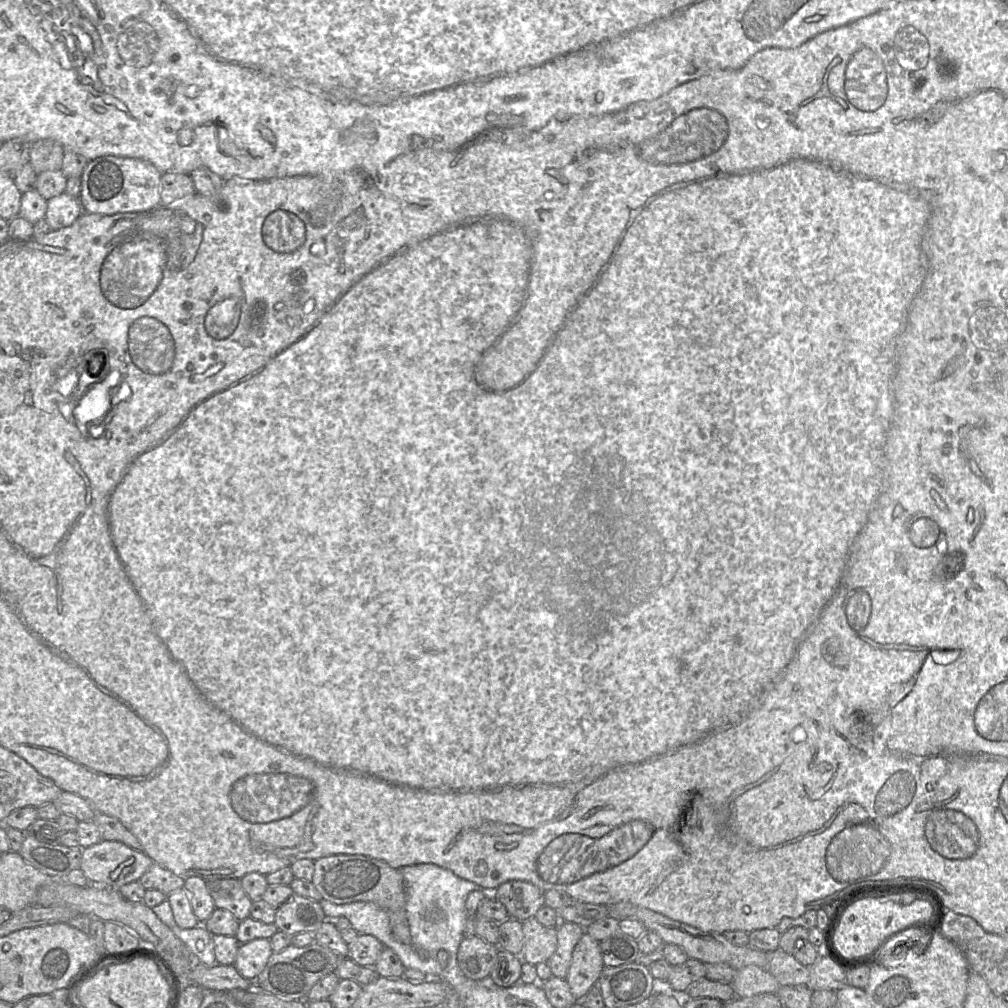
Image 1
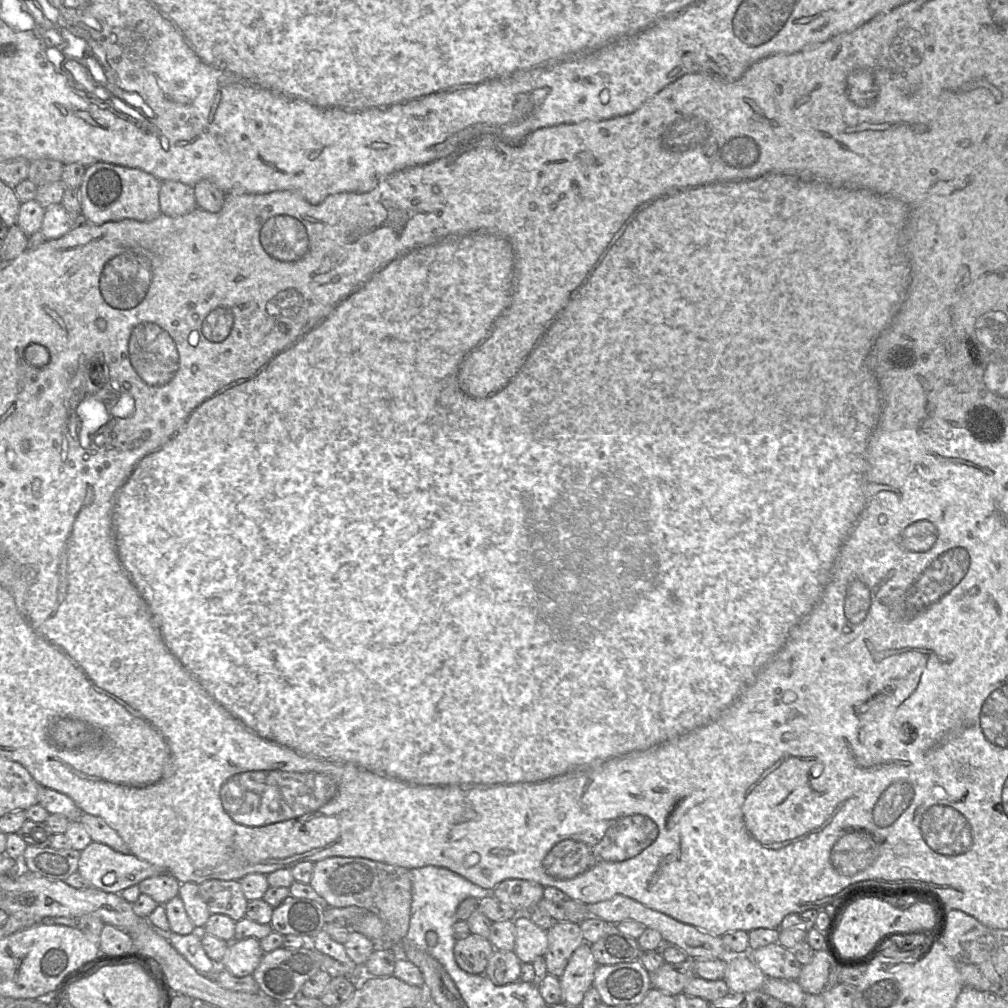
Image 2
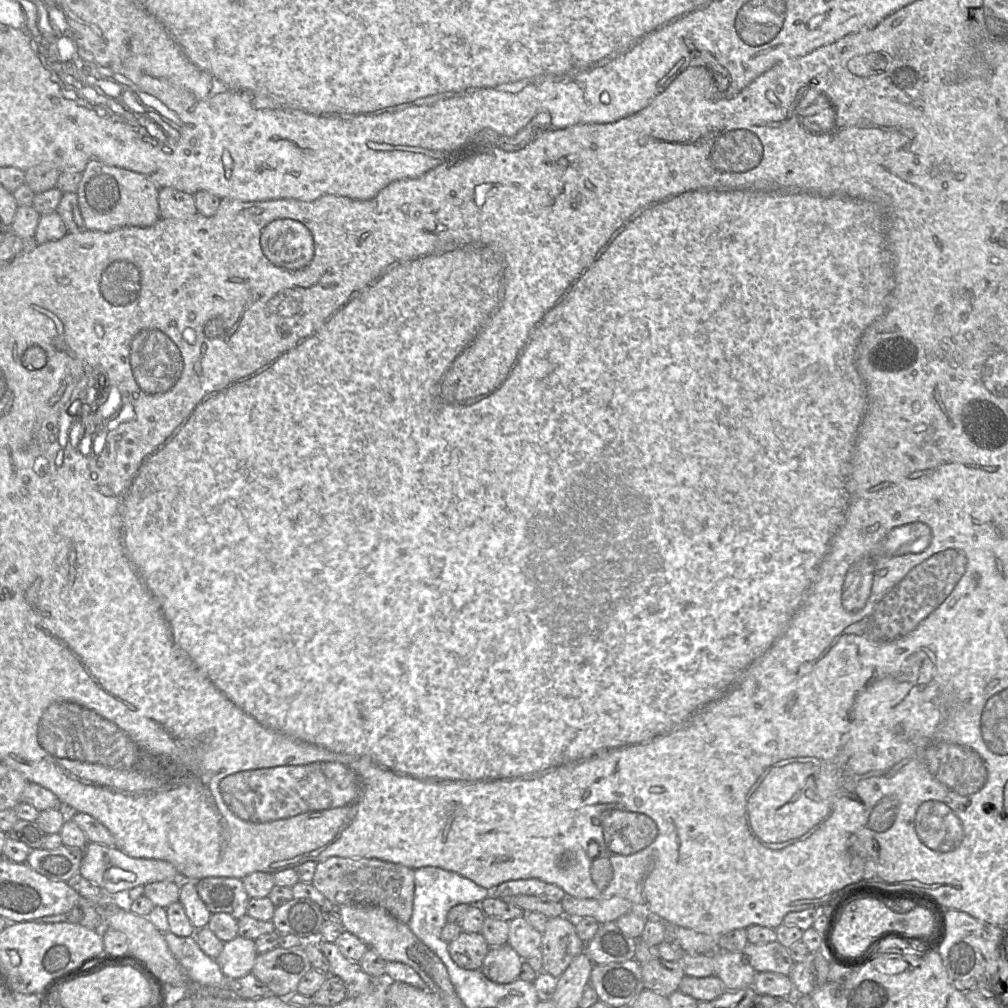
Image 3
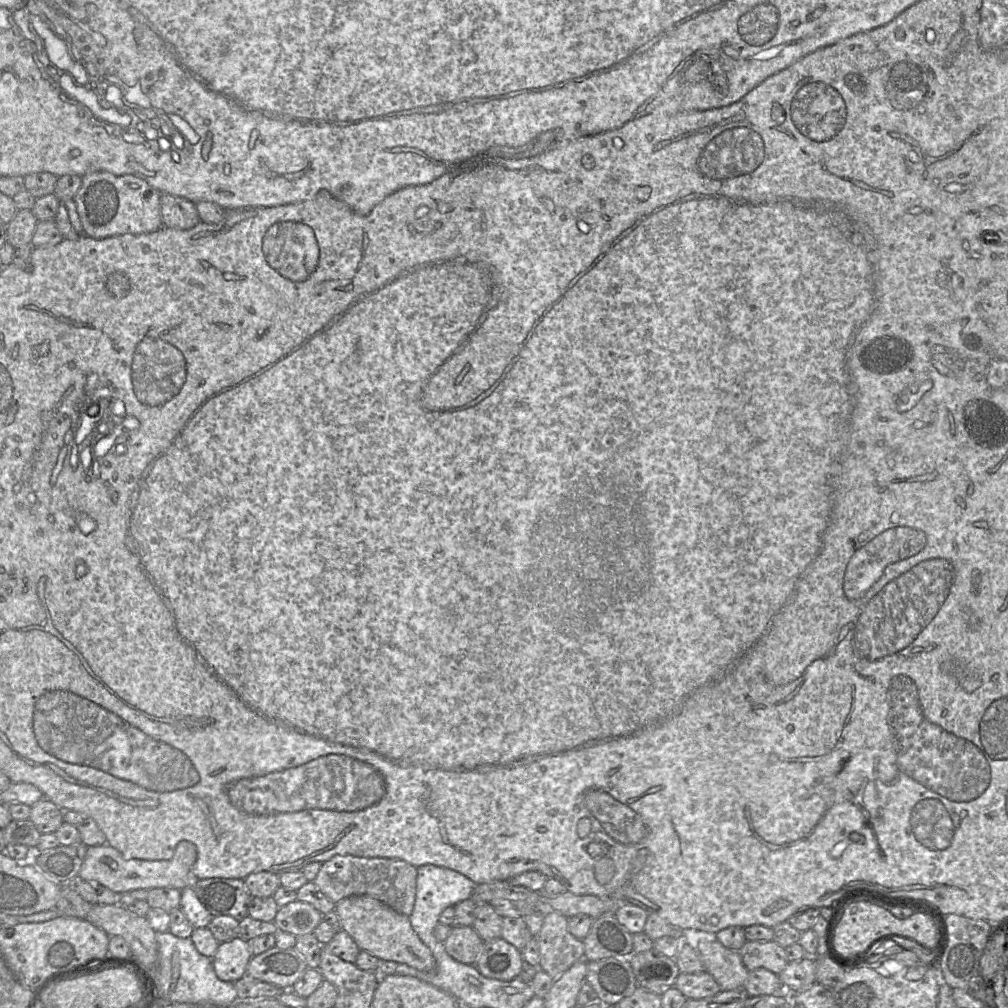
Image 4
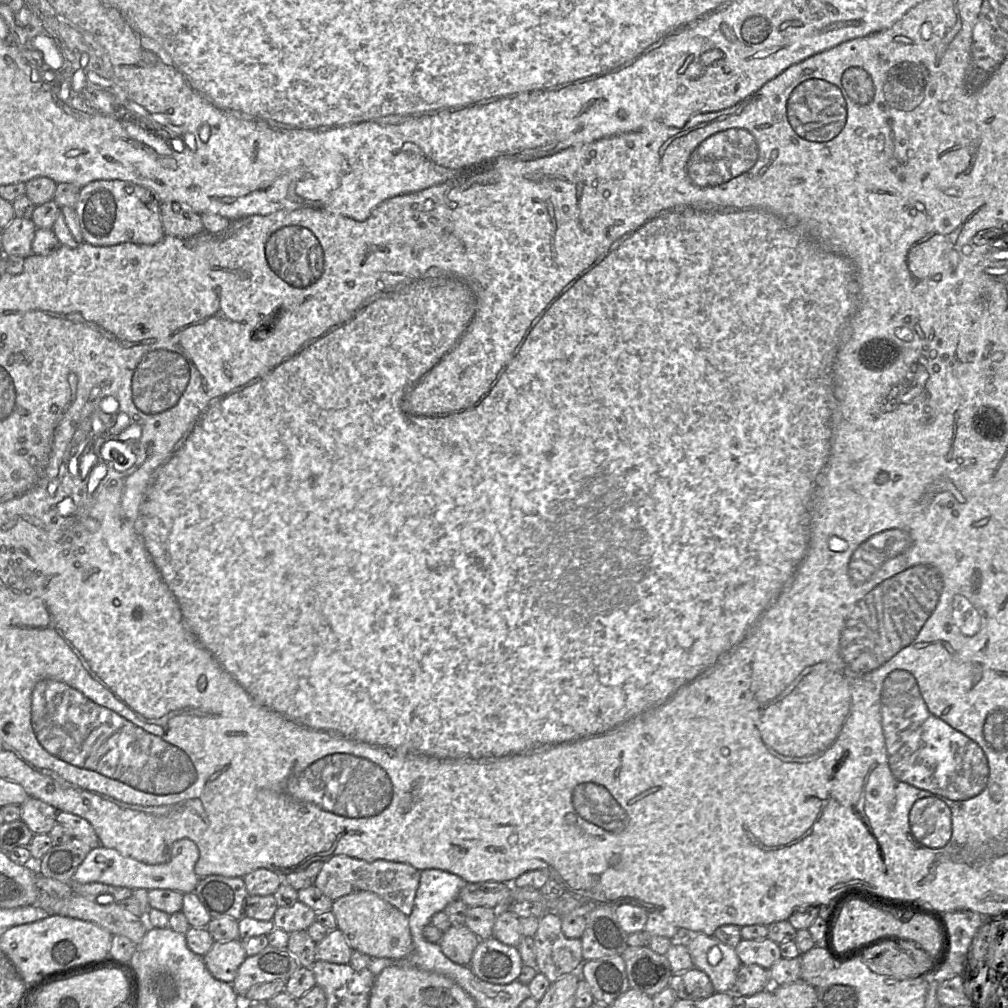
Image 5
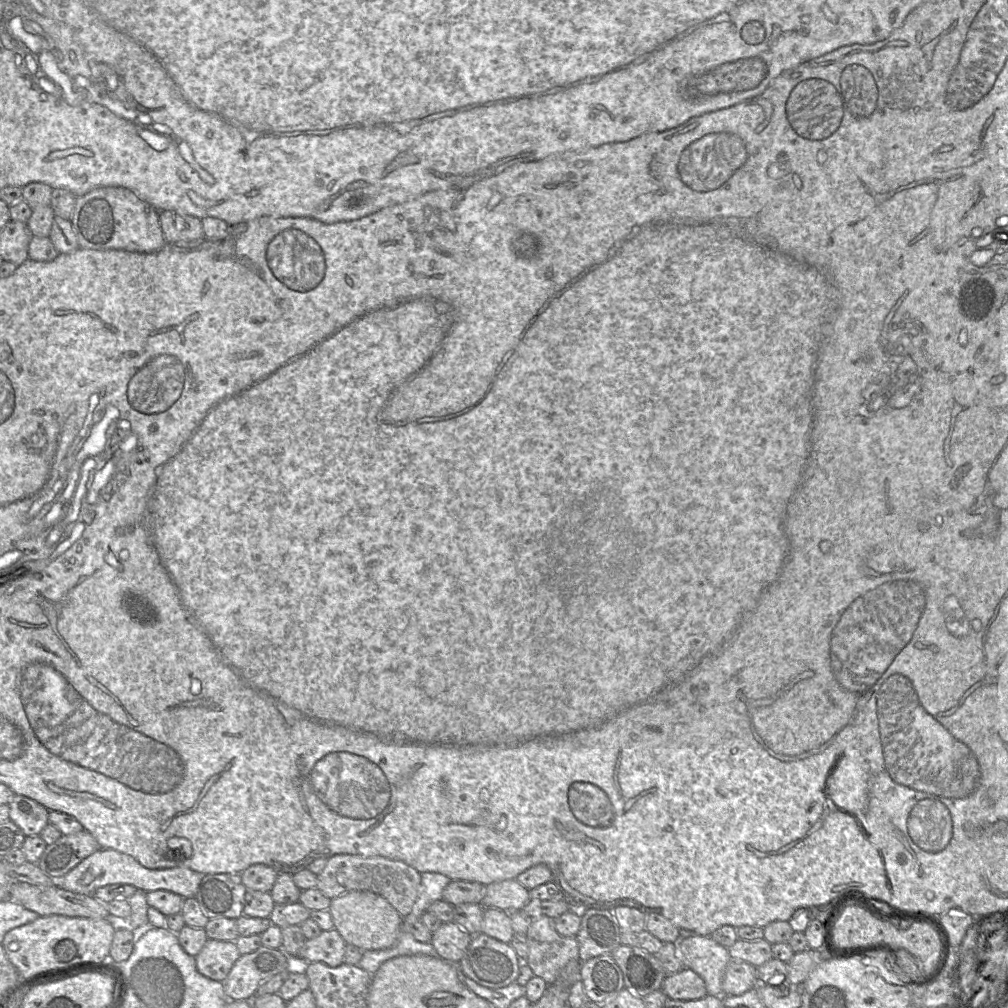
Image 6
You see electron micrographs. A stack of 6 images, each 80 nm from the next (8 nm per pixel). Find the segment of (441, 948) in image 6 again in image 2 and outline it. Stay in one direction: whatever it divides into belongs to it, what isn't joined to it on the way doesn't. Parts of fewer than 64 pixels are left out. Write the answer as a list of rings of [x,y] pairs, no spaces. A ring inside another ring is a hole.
[[[470,934],[455,942],[454,957],[458,966],[469,974],[485,973],[489,959],[494,953],[492,944],[480,936]]]

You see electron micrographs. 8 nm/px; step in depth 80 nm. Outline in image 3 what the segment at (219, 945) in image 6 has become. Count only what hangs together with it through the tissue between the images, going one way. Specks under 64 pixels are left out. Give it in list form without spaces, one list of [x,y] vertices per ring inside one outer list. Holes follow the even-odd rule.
[[[236,936],[224,943],[216,961],[227,979],[236,979],[252,972],[257,956],[255,940]]]

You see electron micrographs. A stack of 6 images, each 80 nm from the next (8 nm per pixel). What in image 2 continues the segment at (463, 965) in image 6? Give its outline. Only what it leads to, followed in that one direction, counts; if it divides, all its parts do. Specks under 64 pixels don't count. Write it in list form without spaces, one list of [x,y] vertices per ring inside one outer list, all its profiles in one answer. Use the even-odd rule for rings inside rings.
[[[496,950],[489,959],[484,975],[496,986],[519,981],[522,962],[514,951]]]

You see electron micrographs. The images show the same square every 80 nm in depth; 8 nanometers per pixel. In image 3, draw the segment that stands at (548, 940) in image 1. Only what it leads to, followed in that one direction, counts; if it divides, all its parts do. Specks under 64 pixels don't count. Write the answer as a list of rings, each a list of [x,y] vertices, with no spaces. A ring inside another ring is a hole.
[[[526,916],[509,921],[508,945],[526,960],[534,950],[541,949],[542,934],[533,928]]]

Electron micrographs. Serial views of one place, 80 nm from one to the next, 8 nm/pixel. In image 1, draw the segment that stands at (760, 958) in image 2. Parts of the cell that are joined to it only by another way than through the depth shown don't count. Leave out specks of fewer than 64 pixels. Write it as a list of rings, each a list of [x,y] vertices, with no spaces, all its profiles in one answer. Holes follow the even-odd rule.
[[[778,948],[769,952],[767,971],[775,977],[779,985],[807,985],[811,968],[800,964],[793,955]]]

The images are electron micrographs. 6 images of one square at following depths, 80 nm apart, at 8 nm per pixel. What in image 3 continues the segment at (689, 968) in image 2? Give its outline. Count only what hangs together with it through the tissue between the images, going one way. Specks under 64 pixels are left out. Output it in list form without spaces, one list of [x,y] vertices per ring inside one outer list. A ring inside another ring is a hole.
[[[661,957],[640,964],[644,989],[668,997],[679,988],[685,976],[680,962],[667,961]]]

